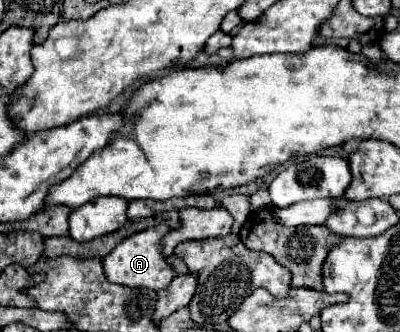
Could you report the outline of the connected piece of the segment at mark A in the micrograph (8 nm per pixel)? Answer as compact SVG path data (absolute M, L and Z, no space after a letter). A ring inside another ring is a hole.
M158 224L154 228L146 228L138 234L132 234L130 238L124 238L106 258L104 258L104 272L106 278L114 284L130 286L130 288L152 288L152 290L164 290L172 278L176 276L174 268L166 262L164 250L162 250L162 238L170 232L166 224Z

